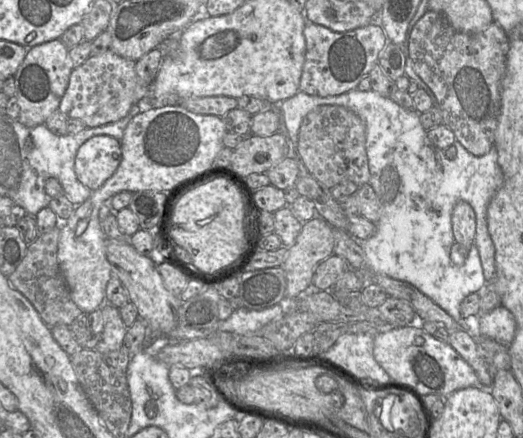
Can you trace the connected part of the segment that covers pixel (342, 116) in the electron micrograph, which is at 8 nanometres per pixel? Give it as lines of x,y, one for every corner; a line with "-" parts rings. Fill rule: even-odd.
321,105
303,118
296,155
309,173
329,189
342,182
353,182
358,186
369,183
365,124
355,112
343,106

